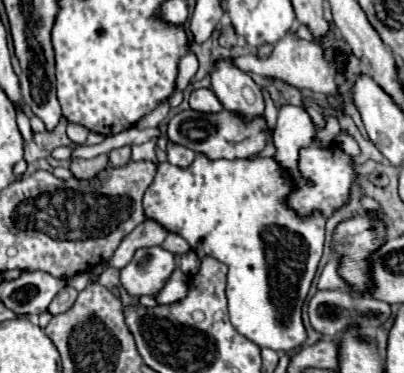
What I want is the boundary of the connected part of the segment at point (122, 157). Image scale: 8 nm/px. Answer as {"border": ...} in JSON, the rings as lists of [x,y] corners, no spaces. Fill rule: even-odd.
{"border":[[[124,146],[124,148],[118,148],[118,150],[112,150],[108,156],[110,156],[110,162],[112,162],[114,166],[128,164],[128,162],[130,162],[130,146]]]}

